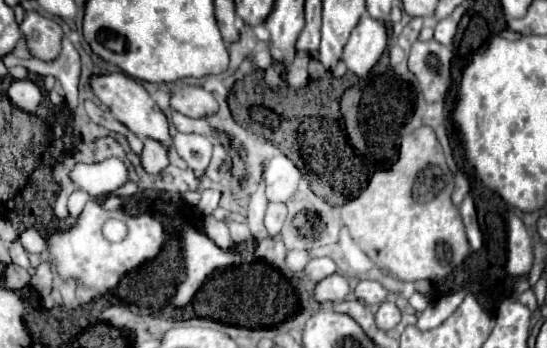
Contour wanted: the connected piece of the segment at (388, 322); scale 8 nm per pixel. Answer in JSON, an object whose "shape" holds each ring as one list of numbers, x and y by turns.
{"shape":[[383,302,381,306,379,306,379,310,375,312,375,322,377,322,377,326,381,328,381,330,391,330,391,328,395,328,397,324,399,324,399,320,401,320,401,312,399,312,399,308,395,306,395,302]]}

